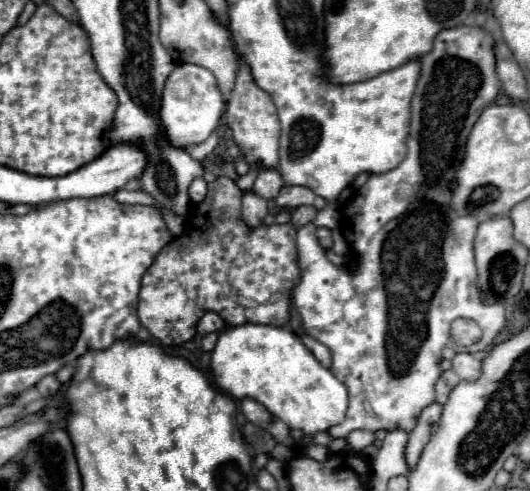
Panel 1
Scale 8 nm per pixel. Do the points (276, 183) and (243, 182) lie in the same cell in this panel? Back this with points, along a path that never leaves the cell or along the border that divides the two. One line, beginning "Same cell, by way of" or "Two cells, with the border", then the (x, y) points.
Two cells, with the border (251, 190), (253, 184), (255, 183), (255, 178), (261, 171), (261, 167)

